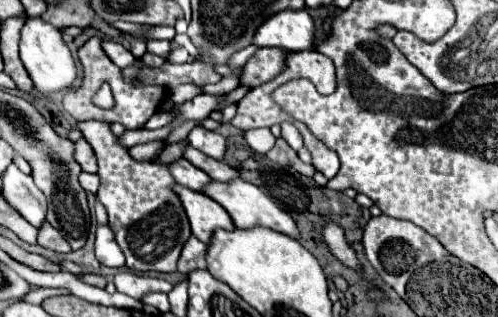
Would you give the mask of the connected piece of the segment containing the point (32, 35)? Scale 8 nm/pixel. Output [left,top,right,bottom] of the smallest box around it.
[19,18,77,96]

